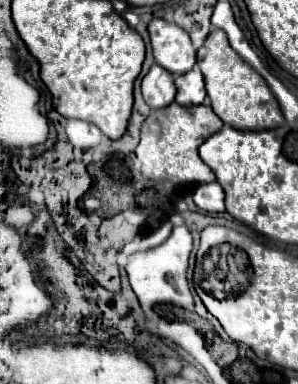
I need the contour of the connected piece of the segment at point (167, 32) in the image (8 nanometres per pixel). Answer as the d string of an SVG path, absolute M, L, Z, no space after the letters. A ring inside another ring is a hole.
M156 18L148 24L156 64L172 74L184 74L196 64L196 50L190 36L176 24Z

